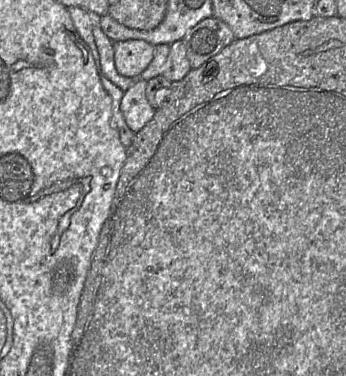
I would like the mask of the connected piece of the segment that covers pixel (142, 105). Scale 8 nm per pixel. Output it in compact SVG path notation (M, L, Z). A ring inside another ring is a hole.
M137 78L135 83L124 92L121 111L128 127L139 132L154 116L155 109L146 98L147 81Z

